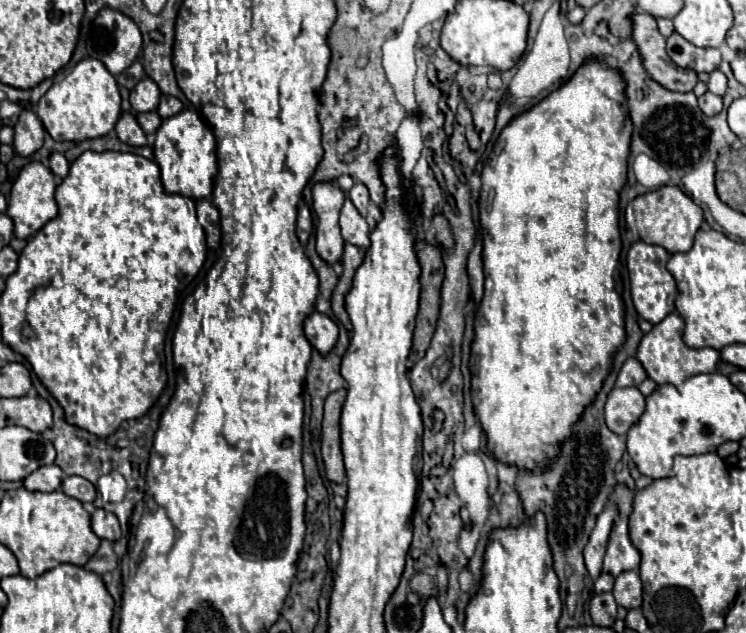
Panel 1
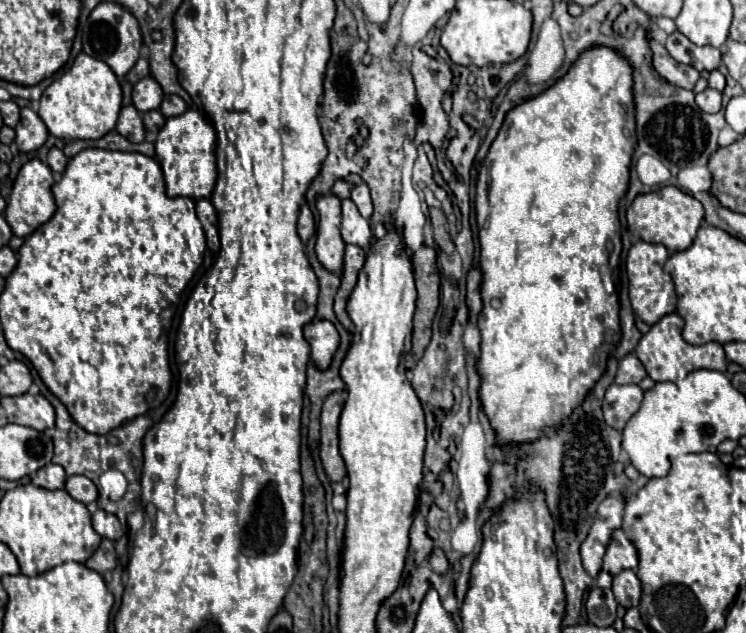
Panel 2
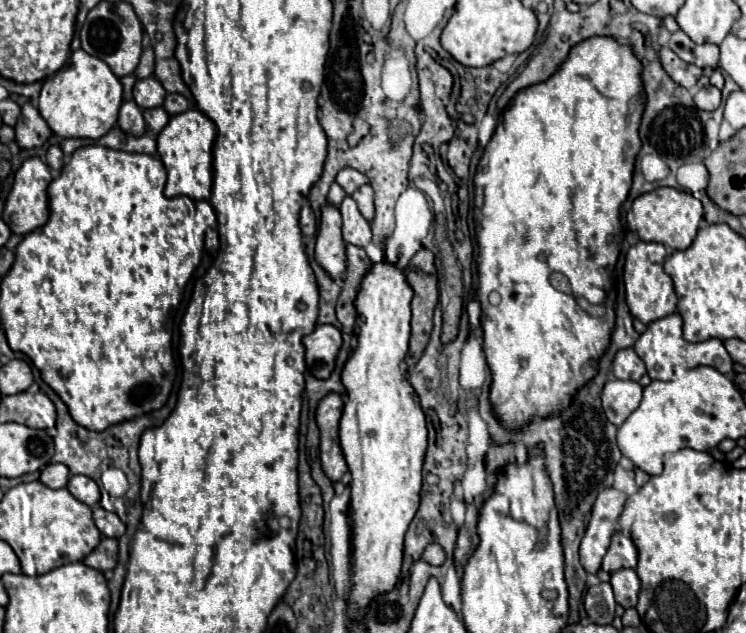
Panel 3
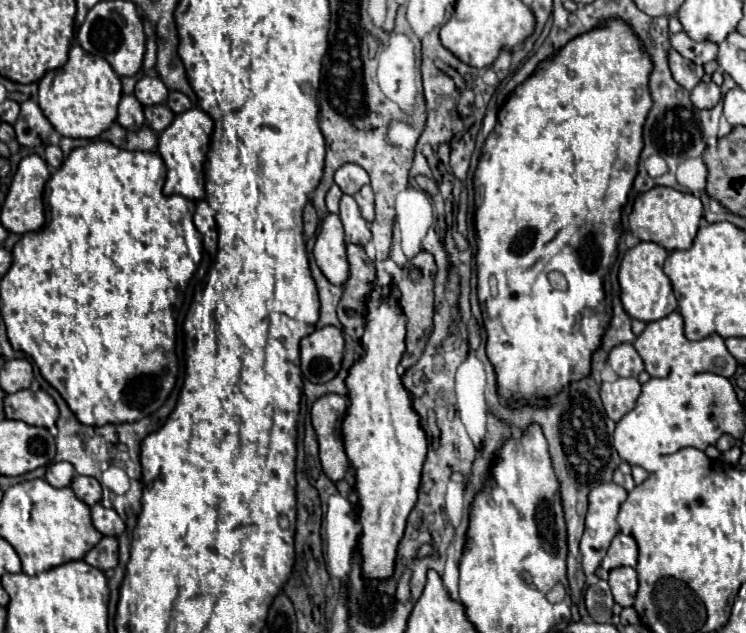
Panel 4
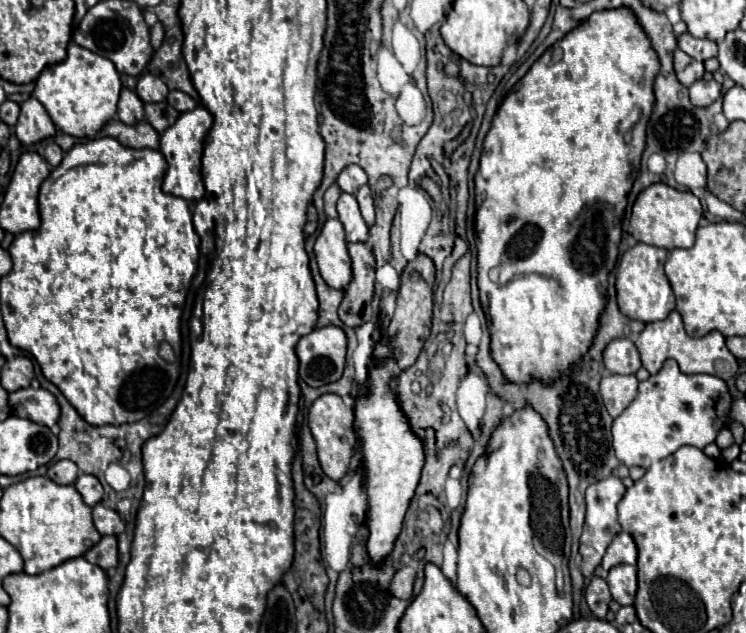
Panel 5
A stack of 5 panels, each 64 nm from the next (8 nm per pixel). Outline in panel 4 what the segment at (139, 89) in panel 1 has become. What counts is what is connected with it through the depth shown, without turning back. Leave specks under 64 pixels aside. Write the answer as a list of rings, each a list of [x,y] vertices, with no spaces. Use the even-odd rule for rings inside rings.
[[[142,76],[136,84],[134,96],[138,98],[138,102],[142,106],[154,106],[154,104],[162,104],[168,96],[168,88],[164,86],[164,82],[158,76]]]

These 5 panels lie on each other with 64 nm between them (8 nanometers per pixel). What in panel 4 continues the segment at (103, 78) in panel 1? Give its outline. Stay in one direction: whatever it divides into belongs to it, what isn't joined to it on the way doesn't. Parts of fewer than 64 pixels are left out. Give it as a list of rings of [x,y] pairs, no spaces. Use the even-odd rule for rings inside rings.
[[[72,46],[68,62],[48,72],[38,84],[38,104],[44,116],[58,134],[68,138],[98,138],[116,122],[120,98],[122,84],[112,66],[104,58],[84,52],[80,46]]]

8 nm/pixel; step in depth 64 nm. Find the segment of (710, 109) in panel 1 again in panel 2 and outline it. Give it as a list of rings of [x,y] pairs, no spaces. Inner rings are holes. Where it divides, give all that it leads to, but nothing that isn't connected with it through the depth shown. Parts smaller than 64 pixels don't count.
[[[706,88],[704,92],[696,94],[696,104],[702,112],[720,112],[722,108],[722,94],[718,90],[712,90],[712,88]]]

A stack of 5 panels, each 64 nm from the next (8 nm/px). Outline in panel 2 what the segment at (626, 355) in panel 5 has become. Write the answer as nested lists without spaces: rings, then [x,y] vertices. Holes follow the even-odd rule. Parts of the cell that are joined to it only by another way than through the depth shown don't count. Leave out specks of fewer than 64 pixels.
[[[628,354],[626,358],[620,360],[616,384],[640,384],[640,380],[644,380],[644,378],[646,378],[646,370],[634,354]]]

